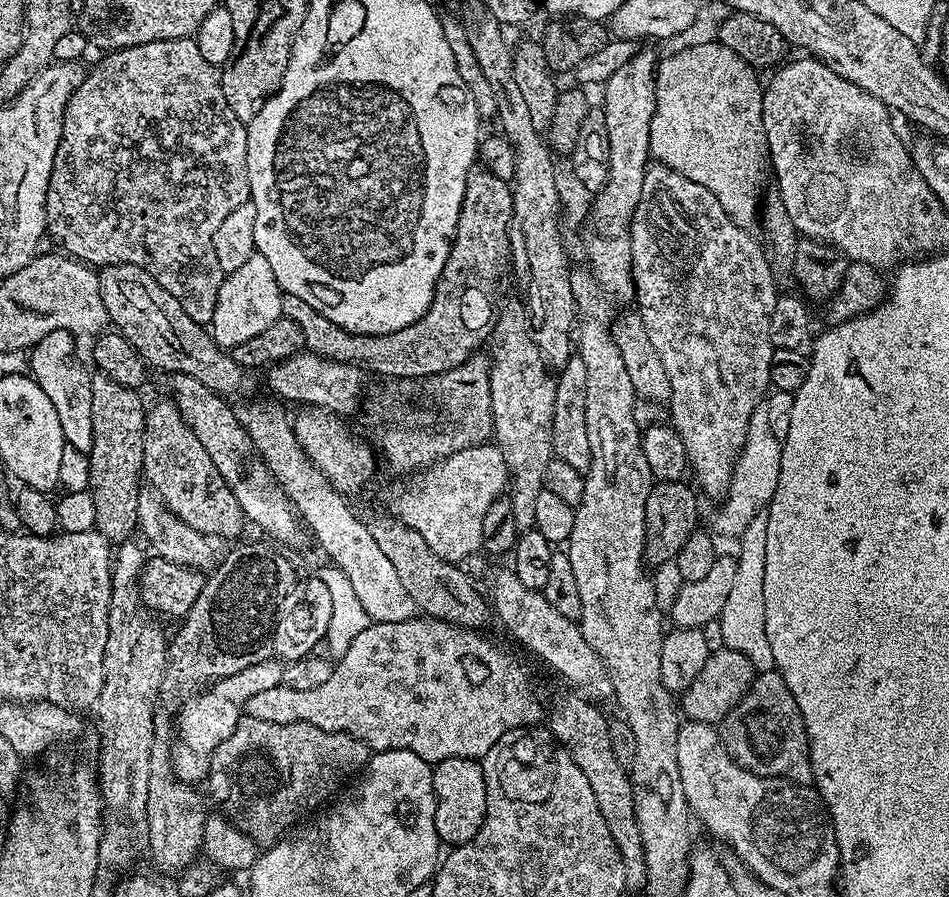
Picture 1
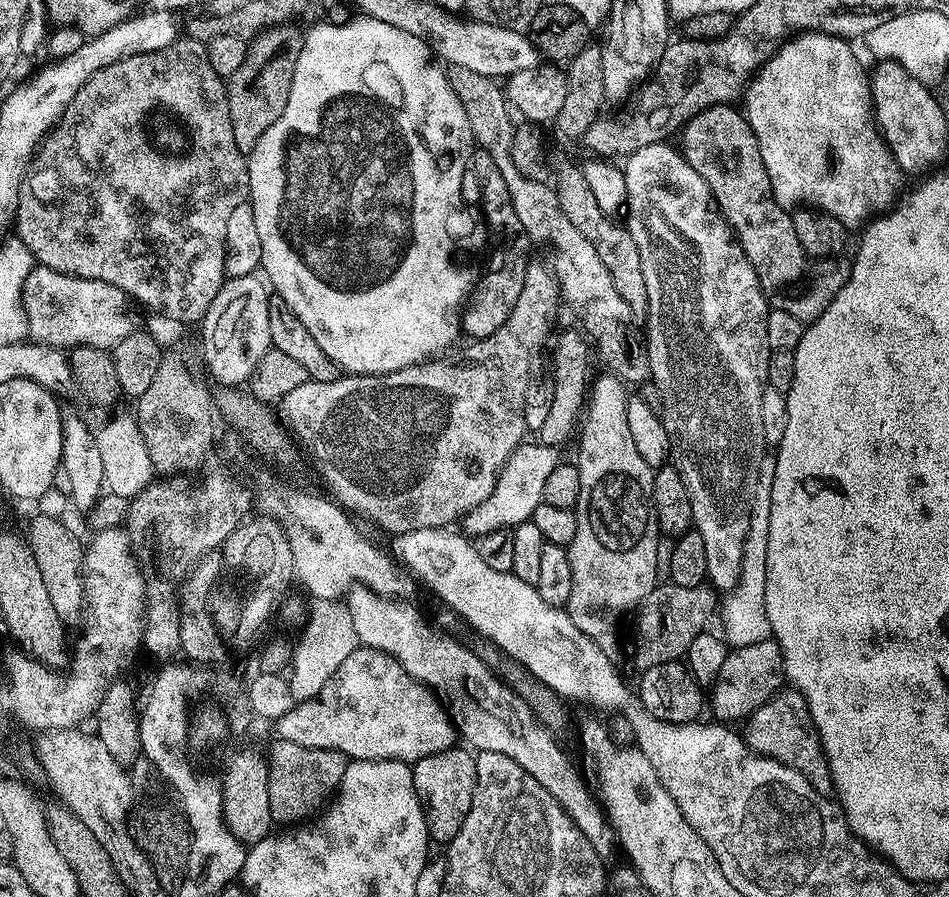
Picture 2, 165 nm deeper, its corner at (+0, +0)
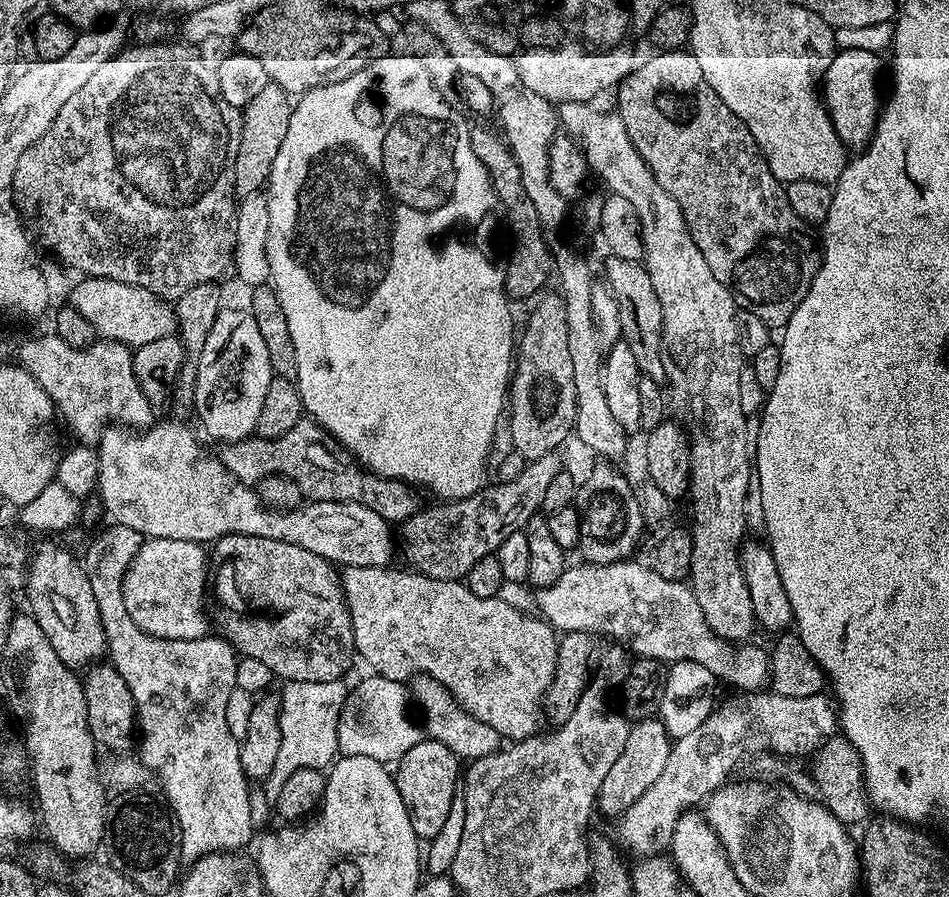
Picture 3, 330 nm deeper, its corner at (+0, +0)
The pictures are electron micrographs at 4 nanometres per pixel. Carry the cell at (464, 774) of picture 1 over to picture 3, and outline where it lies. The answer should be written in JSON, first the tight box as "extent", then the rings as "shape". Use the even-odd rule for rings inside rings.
{"extent":[394,738,462,841],"shape":[[[423,738],[410,747],[395,765],[394,779],[398,786],[398,794],[402,794],[402,802],[410,814],[410,826],[414,826],[414,834],[421,841],[432,841],[438,830],[445,825],[451,803],[458,795],[458,785],[462,780],[460,757],[446,750],[442,742]]]}

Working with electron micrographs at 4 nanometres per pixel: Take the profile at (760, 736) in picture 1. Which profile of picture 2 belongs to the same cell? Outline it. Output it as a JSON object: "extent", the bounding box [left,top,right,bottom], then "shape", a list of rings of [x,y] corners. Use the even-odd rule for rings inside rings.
{"extent":[746,690,834,797],"shape":[[[795,690],[777,692],[757,712],[752,713],[747,724],[746,743],[752,751],[757,752],[759,756],[768,756],[798,770],[798,774],[802,774],[802,778],[806,778],[810,786],[818,790],[818,794],[827,797],[833,795],[834,787],[828,759],[818,730],[810,718],[808,704],[804,701],[801,692]]]}

